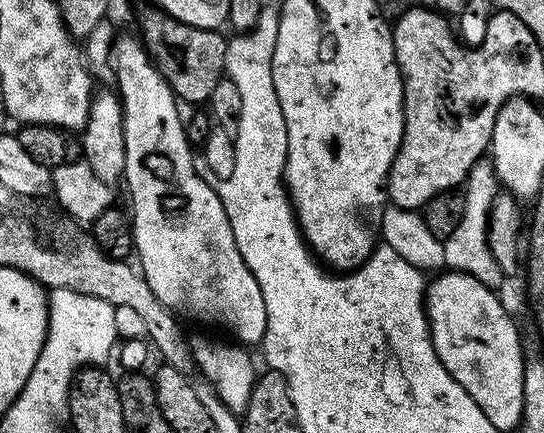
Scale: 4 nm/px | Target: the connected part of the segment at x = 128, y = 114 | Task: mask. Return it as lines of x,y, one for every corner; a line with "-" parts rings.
118,39
115,44
115,53
117,52
117,85
116,91
119,93
122,106
122,126
125,128
126,136
126,172
123,179
124,185
129,186
129,200
133,203
131,207
131,219
133,222
133,247
135,249
136,259
141,259
139,272
145,277
147,285
159,300
174,314
180,314
182,317
190,316
193,320
202,320
205,324
218,324
221,328
226,328
230,332
232,339
242,346
249,344
260,345
265,339
267,330
267,306
263,306
263,290
259,290
259,282
255,282
255,274
251,274
247,263
244,262
242,254
239,254
239,246
235,246
235,234
231,230
231,222
227,222
227,210
223,210
223,202
219,194
208,185
203,178
195,172
195,166
192,160
195,155
194,149
189,149
189,140
185,137
185,124
181,121
181,112
179,101
174,96
171,86
161,77
161,72
157,65
152,63
148,52
140,43
132,44
129,40

